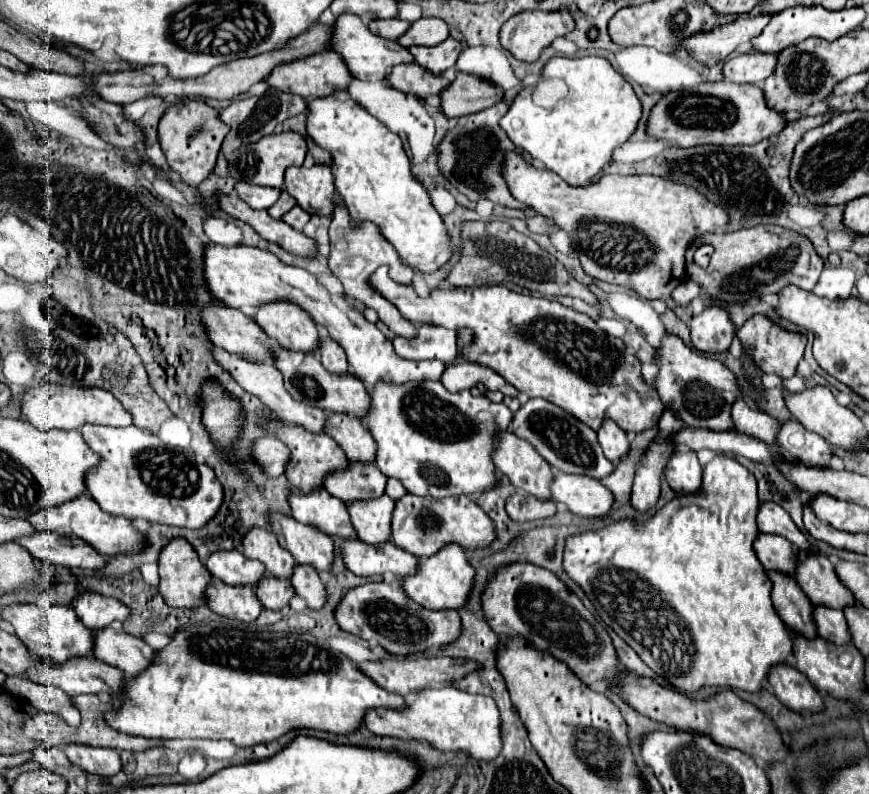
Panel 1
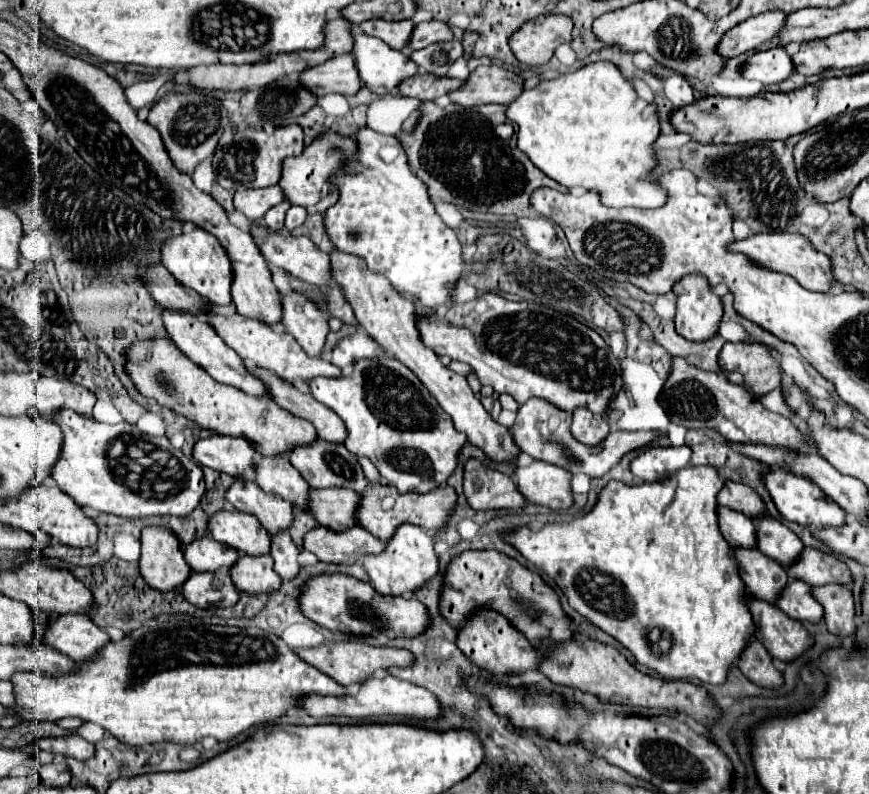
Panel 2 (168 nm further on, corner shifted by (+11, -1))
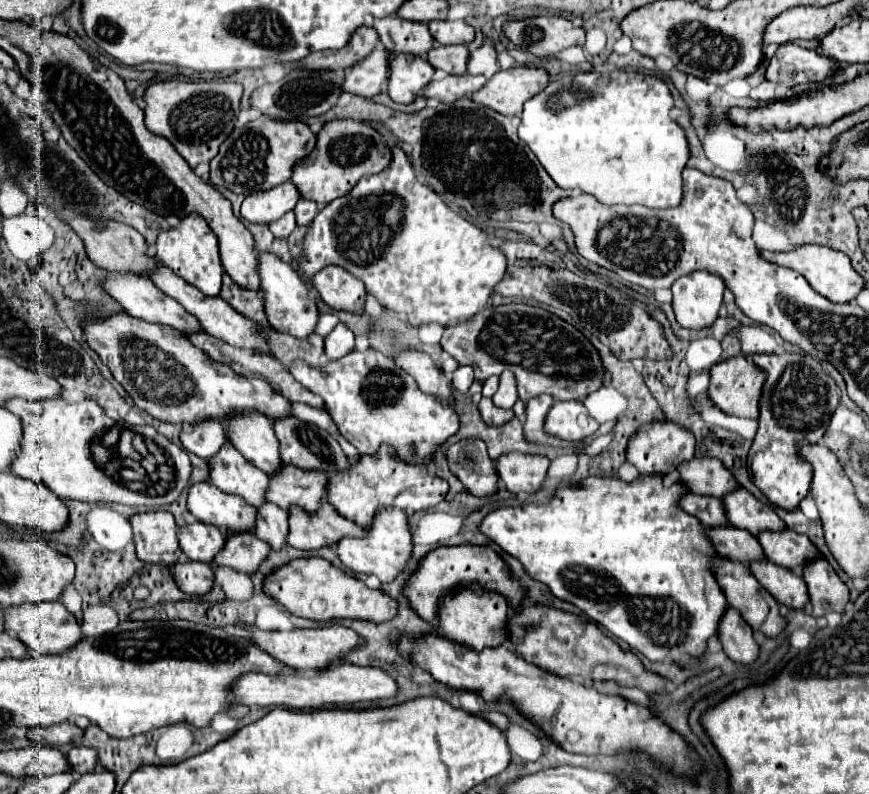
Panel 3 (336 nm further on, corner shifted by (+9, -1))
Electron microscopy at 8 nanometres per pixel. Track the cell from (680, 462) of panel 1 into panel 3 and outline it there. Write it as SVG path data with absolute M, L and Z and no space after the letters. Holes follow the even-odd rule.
M667 421L655 423L655 427L643 427L643 431L639 431L639 435L635 435L635 439L631 439L631 443L627 445L627 461L633 463L641 475L647 473L663 475L665 487L670 487L678 479L679 465L691 461L693 453L695 453L695 437L691 435L691 431L675 427L673 423Z

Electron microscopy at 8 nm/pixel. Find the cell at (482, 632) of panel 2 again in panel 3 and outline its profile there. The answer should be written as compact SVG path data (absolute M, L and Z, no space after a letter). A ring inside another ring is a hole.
M467 587L443 599L439 609L439 633L475 651L483 651L485 647L499 647L509 639L507 613L509 613L507 599L495 595L493 591L483 591L481 587Z

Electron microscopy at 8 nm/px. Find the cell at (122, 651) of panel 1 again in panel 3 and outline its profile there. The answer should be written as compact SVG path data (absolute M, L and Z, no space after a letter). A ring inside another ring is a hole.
M59 601L27 603L27 605L5 609L5 629L9 633L15 633L31 651L39 655L61 655L73 649L85 637L77 617Z

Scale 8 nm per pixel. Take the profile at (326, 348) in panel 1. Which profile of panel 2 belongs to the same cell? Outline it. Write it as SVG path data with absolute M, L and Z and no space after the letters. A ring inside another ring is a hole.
M297 291L281 295L281 305L281 329L293 335L307 355L319 357L325 337L329 333L327 315L321 309L317 309L317 305L311 299Z

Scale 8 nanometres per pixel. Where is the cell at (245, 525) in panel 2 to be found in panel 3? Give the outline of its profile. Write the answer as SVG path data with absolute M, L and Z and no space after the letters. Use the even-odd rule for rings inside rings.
M197 483L189 489L189 511L205 525L215 525L231 533L255 531L257 509L237 495L223 495L213 483Z

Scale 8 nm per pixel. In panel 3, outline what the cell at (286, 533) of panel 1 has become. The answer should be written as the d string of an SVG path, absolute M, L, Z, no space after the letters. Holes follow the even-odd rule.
M223 447L211 465L211 483L219 487L223 493L239 495L255 509L259 509L267 499L269 489L269 475L251 467L243 455L235 447Z

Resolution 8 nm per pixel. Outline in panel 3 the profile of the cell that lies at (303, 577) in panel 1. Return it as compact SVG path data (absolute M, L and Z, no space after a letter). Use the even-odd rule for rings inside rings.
M267 503L267 507L259 509L259 527L255 529L255 535L267 541L271 549L281 551L287 547L289 513L281 507L275 507L275 503Z

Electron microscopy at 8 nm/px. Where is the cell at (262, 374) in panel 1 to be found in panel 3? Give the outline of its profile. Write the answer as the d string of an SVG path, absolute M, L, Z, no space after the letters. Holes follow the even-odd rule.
M107 271L103 287L113 299L117 299L125 307L125 311L131 317L143 319L147 323L159 323L159 325L165 325L165 327L175 327L183 335L191 335L195 331L203 331L203 327L199 325L199 321L191 313L183 311L183 307L179 303L175 303L175 299L171 299L169 295L163 295L163 291L159 291L151 283L151 279L147 279L147 277L135 277L131 273L109 273Z

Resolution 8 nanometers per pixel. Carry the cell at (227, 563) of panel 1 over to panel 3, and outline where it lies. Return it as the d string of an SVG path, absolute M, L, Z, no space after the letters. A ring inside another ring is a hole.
M197 521L179 529L179 545L189 559L211 563L225 547L225 535L215 531L215 527L207 527L205 523Z

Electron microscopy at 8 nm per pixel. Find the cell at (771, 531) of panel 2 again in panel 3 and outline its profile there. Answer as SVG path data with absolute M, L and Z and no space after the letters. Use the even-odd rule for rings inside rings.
M747 489L733 491L733 495L727 495L723 503L727 503L727 517L731 519L731 523L739 529L747 529L753 537L763 531L787 529L779 515L771 507L757 501Z

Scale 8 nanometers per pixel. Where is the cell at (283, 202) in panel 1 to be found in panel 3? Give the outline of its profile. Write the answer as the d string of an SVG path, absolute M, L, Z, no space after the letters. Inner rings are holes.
M289 211L283 217L279 217L277 221L269 223L269 229L271 229L271 233L275 237L287 237L295 229L295 215L293 215L293 211Z

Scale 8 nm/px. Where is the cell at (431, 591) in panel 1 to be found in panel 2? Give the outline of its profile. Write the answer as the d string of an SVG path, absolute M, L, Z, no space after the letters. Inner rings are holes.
M403 523L401 527L397 527L381 553L363 557L363 569L367 571L371 585L383 595L405 595L413 593L417 587L423 587L423 583L431 579L439 567L433 543L433 535L417 525Z

